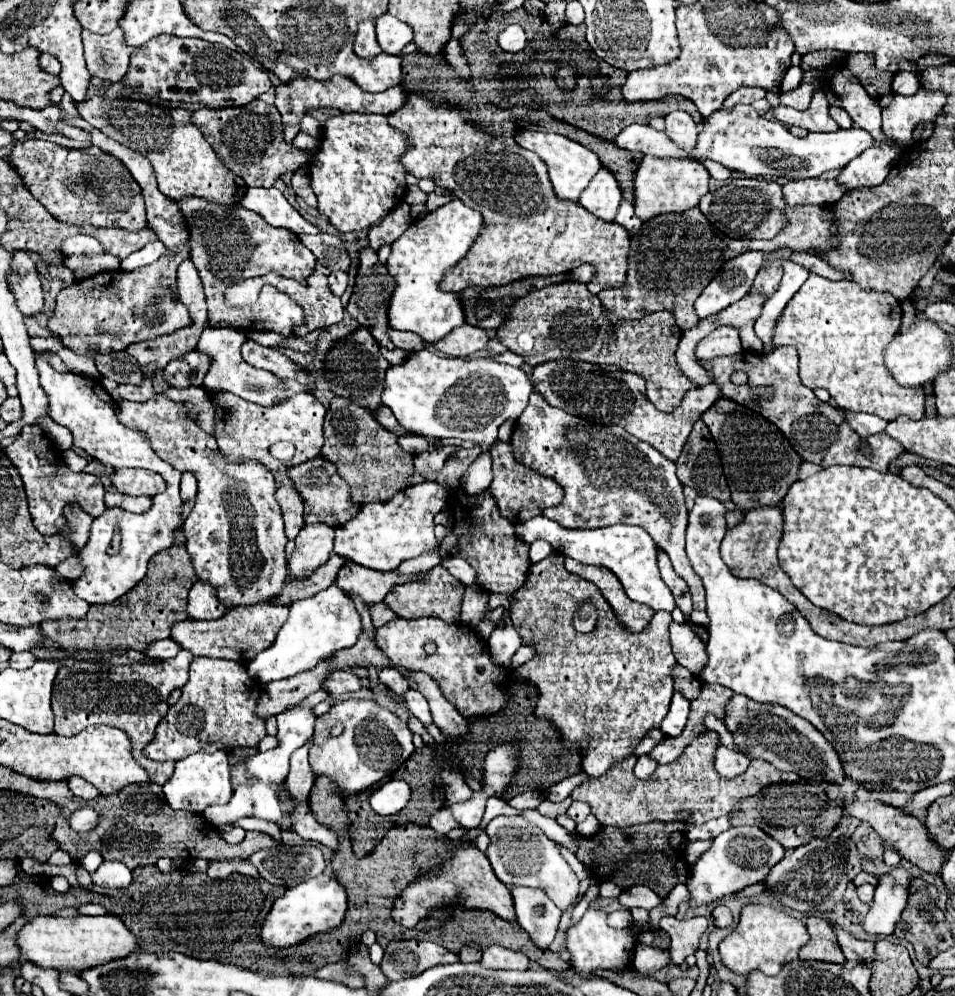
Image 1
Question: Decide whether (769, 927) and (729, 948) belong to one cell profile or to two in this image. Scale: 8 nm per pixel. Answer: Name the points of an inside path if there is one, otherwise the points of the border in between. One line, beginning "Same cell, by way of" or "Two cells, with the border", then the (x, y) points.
Same cell, by way of (750, 939)

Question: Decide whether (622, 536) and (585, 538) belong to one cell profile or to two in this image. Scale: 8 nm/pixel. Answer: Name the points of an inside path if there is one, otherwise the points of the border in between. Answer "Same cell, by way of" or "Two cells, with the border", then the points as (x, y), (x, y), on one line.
Same cell, by way of (605, 542)

